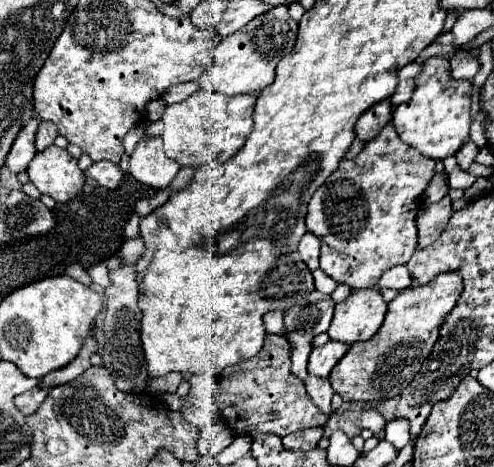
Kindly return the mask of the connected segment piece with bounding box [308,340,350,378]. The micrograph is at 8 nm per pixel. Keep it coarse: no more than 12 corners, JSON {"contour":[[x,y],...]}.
{"contour":[[328,342],[312,350],[308,372],[328,378],[350,346]]}

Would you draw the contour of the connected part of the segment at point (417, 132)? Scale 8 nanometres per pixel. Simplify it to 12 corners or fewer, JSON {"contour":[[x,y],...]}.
{"contour":[[428,58],[392,126],[426,158],[470,140],[472,84]]}

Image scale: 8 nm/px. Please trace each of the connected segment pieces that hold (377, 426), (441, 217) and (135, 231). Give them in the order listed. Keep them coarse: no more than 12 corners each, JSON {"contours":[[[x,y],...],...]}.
{"contours":[[[378,410],[360,414],[358,428],[378,434],[386,422]],[[450,196],[422,204],[418,248],[438,240],[450,220]],[[133,213],[126,221],[125,241],[139,236],[141,218]]]}

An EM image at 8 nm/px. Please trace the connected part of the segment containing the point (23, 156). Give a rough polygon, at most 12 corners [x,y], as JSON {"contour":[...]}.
{"contour":[[32,118],[18,132],[6,168],[14,174],[36,156],[34,136],[40,120]]}

